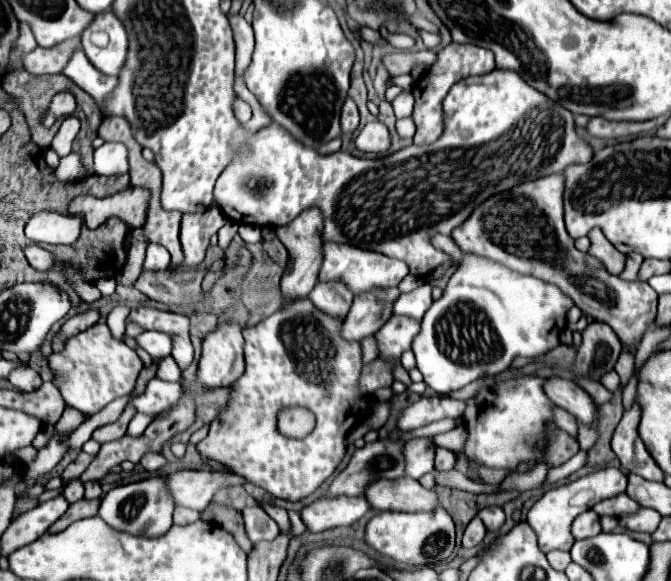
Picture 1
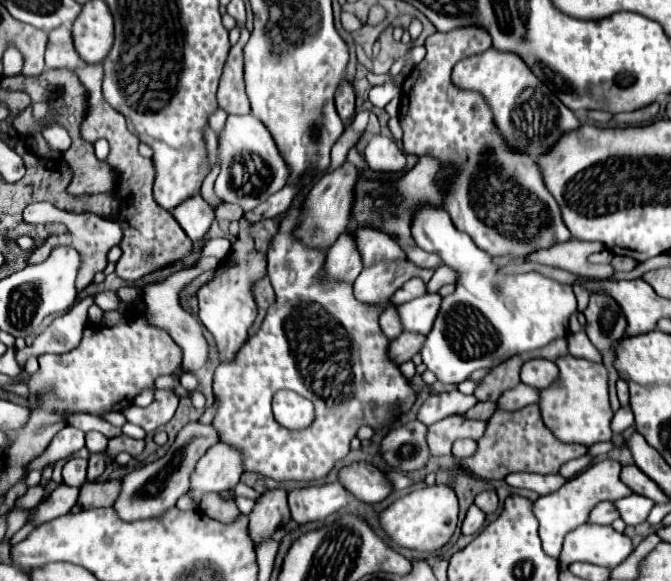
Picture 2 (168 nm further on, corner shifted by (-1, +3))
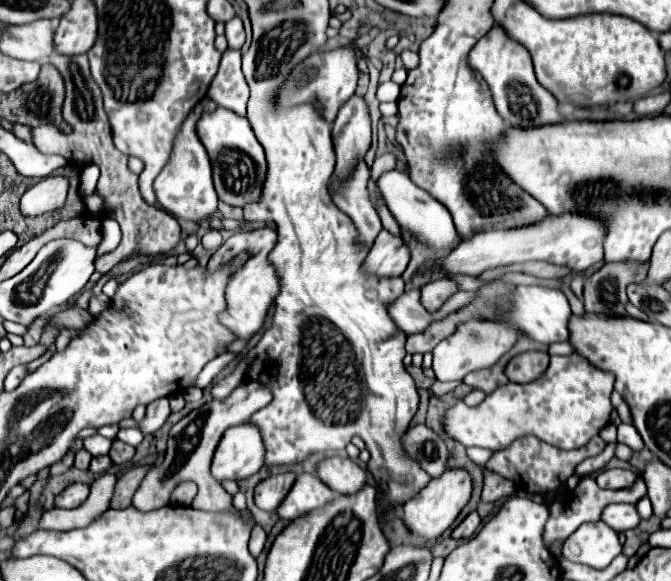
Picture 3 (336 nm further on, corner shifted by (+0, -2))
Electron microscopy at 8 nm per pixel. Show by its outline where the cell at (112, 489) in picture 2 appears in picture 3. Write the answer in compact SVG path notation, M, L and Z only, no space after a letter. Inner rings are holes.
M134 467L130 471L126 471L118 481L116 481L116 487L114 487L114 495L110 499L110 507L112 509L124 509L132 503L132 493L136 491L136 487L140 485L140 481L144 479L146 471L150 467Z

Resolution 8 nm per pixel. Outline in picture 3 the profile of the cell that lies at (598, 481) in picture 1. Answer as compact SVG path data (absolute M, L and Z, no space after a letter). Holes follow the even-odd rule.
M582 477L576 489L566 489L562 493L558 493L550 503L548 503L548 511L550 517L546 521L544 527L544 545L548 549L552 549L554 545L560 545L560 541L566 541L582 523L588 521L598 521L600 513L606 505L610 503L636 503L646 495L646 485L642 481L642 477L638 479L638 485L632 485L632 489L620 489L620 491L612 491L612 489L600 489L596 485L594 477Z

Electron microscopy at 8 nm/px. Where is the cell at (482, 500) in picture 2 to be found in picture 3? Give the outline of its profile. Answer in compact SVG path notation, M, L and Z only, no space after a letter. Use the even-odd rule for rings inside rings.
M484 471L484 491L482 491L482 503L496 503L498 499L504 499L512 495L516 485L496 473Z

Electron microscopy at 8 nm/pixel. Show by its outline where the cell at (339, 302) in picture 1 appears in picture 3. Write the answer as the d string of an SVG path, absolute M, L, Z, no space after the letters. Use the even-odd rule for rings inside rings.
M362 161L360 167L356 167L356 173L352 173L352 181L348 185L342 185L334 193L334 203L338 205L340 211L344 211L356 225L356 245L358 247L368 247L374 243L378 233L382 231L380 217L370 201L366 183L370 177L370 169Z

